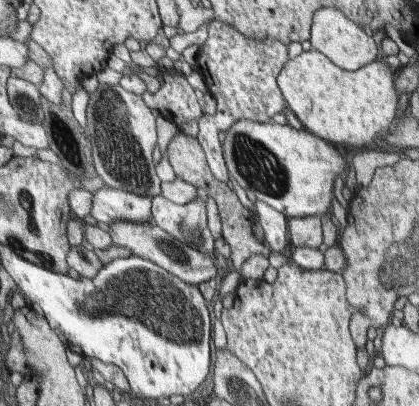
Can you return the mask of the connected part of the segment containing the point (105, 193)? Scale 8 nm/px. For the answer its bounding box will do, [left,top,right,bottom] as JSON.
[91,187,152,222]

